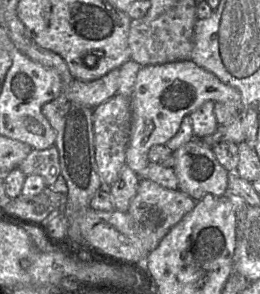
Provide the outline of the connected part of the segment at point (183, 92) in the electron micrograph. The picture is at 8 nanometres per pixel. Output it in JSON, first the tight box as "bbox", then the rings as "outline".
{"bbox":[125,60,242,178],"outline":[[[191,60],[141,67],[130,96],[132,121],[125,154],[130,169],[141,178],[142,171],[149,164],[150,148],[165,145],[177,133],[182,119],[206,101],[242,105],[237,89],[223,83]]]}

